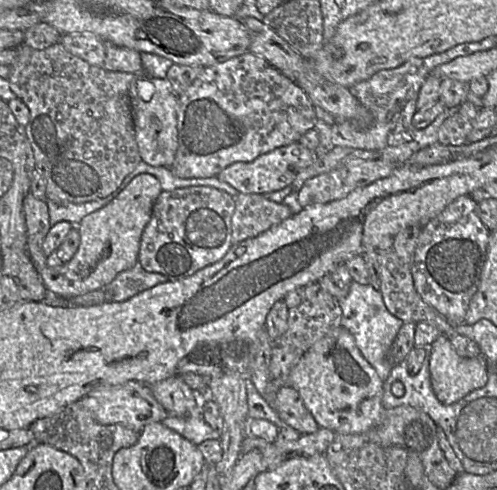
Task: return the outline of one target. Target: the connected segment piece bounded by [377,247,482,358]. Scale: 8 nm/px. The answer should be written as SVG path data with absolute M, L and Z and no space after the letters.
M394 249L377 250L378 264L380 266L380 288L384 304L388 311L398 319L405 323L425 322L434 326L441 334L446 337L457 354L465 358L473 358L481 355L481 348L471 339L458 334L455 327L450 325L448 321L433 307L425 303L417 293L410 266L404 264Z

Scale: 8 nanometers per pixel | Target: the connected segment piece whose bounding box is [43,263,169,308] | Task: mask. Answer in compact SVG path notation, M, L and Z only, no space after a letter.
M137 263L131 269L118 274L111 283L97 290L71 298L63 298L48 291L43 303L51 307L74 308L124 302L146 289L166 282L169 282L167 277L149 273Z

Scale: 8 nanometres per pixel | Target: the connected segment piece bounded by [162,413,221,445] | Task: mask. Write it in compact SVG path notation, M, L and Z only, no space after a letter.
M201 413L187 418L169 416L162 423L195 445L221 438L221 434L205 422Z

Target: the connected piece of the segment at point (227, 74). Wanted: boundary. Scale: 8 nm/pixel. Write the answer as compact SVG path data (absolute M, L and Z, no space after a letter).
M247 52L242 56L235 57L226 62L204 68L196 80L179 96L177 113L178 147L174 163L170 169L173 174L179 178L216 177L223 169L234 163L249 163L263 154L299 142L307 131L315 128L317 120L313 103L300 87L284 76L265 59L251 52Z

